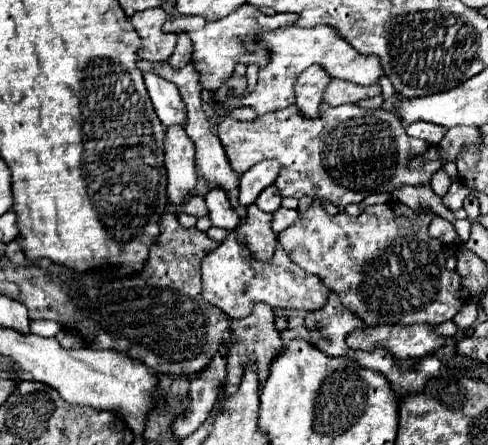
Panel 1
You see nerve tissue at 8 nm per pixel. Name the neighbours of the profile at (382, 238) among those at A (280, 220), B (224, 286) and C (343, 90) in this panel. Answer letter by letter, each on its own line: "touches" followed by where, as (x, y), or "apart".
A: touches (289, 226)
B: touches (301, 267)
C: apart

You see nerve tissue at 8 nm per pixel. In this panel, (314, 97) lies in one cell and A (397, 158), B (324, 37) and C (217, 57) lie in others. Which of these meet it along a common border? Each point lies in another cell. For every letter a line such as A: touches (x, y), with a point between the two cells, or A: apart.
A: touches (307, 116)
B: touches (303, 71)
C: apart

